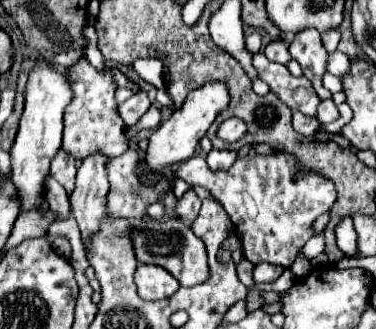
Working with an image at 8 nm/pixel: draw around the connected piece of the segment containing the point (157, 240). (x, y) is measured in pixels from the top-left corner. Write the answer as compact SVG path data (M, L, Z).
M142 218L132 222L130 230L130 240L134 246L136 260L142 264L156 264L166 268L182 286L196 286L206 280L208 276L208 264L206 264L206 248L198 236L190 230L190 226L180 220L180 218L170 218L170 220L152 220L152 218Z

